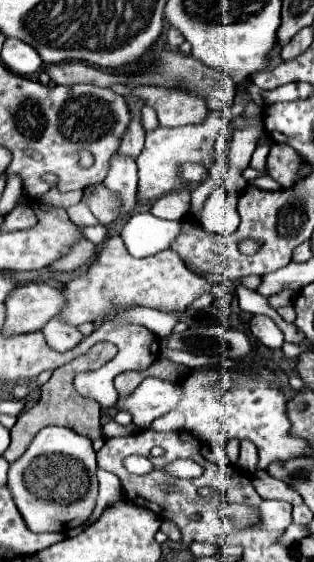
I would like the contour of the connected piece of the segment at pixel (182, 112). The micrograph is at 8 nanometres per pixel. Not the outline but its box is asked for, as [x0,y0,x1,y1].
[120,86,208,128]

